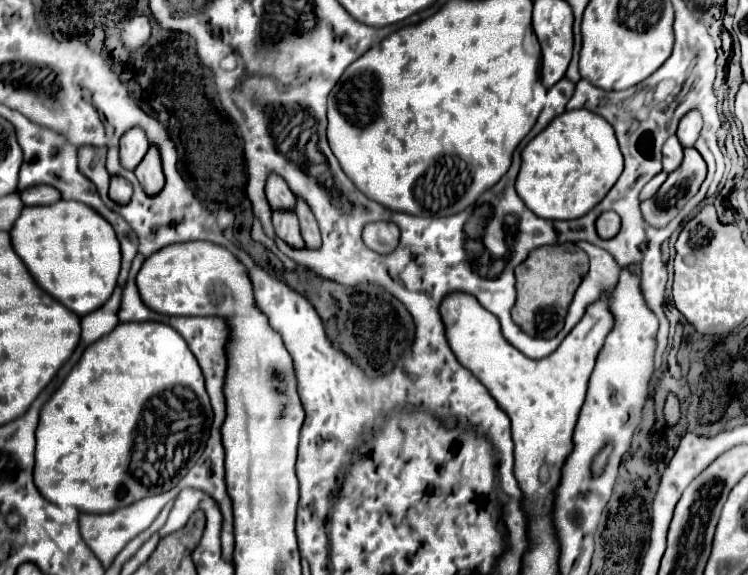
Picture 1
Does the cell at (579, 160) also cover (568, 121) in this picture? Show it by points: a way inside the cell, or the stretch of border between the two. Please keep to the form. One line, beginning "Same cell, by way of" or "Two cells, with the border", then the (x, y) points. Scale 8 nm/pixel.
Same cell, by way of (576, 141)

